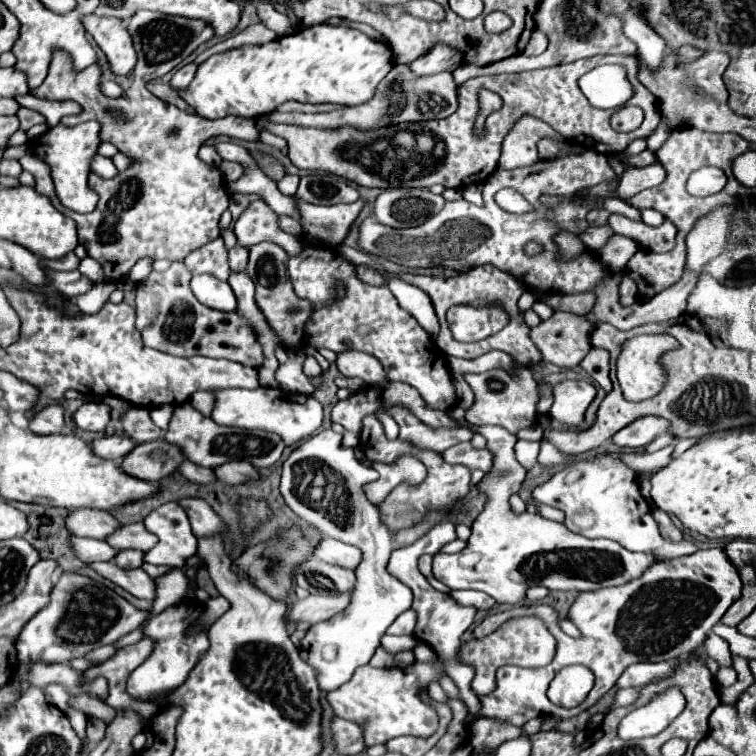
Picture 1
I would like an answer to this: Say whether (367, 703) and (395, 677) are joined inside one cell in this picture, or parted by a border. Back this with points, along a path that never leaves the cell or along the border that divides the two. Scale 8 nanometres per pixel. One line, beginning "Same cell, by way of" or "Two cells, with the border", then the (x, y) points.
Same cell, by way of (366, 700)

